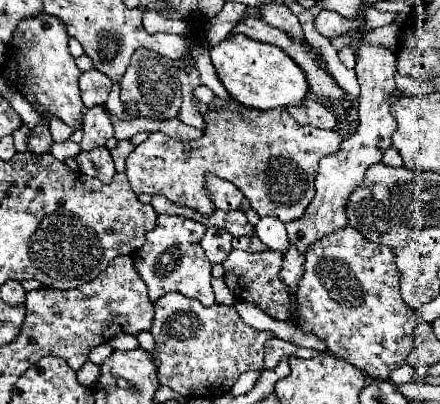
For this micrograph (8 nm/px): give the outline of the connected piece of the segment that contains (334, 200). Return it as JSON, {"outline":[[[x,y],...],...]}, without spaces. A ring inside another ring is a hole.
{"outline":[[[362,38],[358,42],[358,60],[356,60],[356,76],[360,82],[360,126],[354,136],[342,142],[342,150],[320,160],[318,176],[316,176],[316,196],[308,204],[302,218],[288,222],[288,238],[290,244],[298,248],[300,254],[306,248],[320,240],[322,236],[344,228],[346,222],[346,202],[350,194],[364,182],[364,174],[372,164],[378,164],[384,152],[392,146],[392,134],[396,130],[396,118],[390,112],[390,98],[396,88],[394,84],[394,70],[396,70],[396,56],[388,48],[374,48],[368,46]]]}

